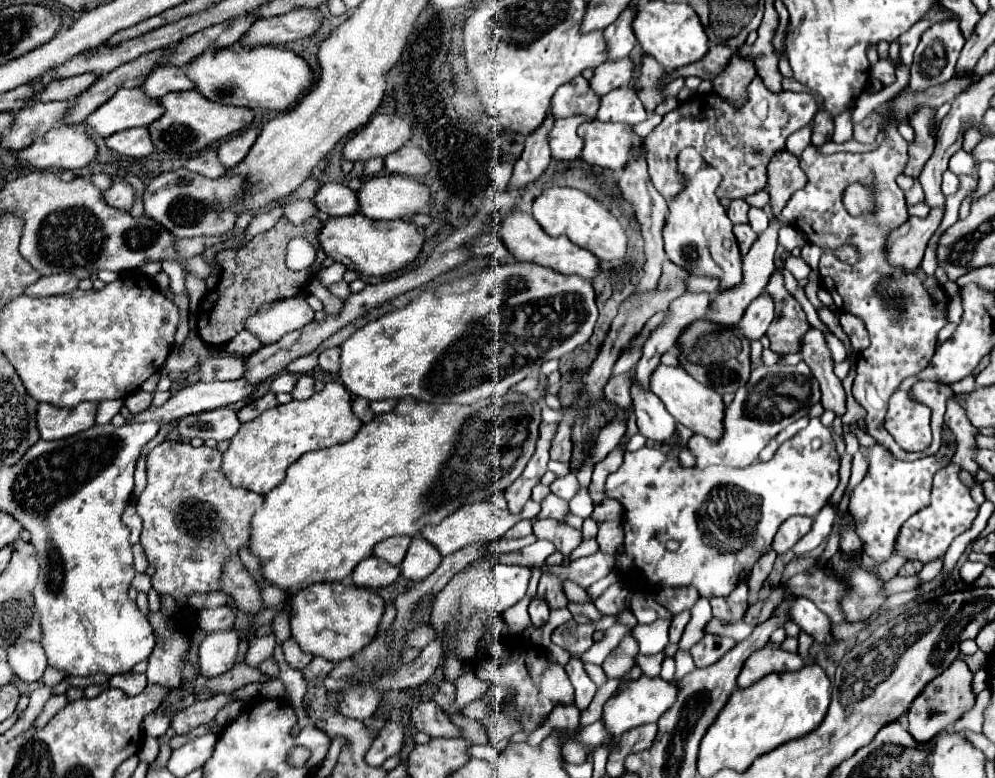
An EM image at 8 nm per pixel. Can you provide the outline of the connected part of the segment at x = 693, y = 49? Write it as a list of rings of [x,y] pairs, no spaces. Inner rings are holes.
[[[666,1],[642,3],[638,7],[638,15],[632,27],[644,53],[652,55],[666,71],[676,71],[680,67],[696,63],[708,53],[708,37],[702,29],[702,23],[698,21],[698,15],[688,3],[666,3]]]

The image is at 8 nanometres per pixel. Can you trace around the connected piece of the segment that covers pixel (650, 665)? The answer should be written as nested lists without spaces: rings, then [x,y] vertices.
[[[664,653],[650,655],[650,657],[640,655],[638,661],[636,661],[636,665],[642,667],[642,673],[644,673],[644,675],[652,675],[652,677],[654,677],[654,675],[660,673],[660,663],[662,663],[662,659],[664,659]]]

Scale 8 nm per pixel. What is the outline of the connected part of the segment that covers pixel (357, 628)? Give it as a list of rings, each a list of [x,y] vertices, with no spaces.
[[[314,583],[304,587],[290,599],[290,605],[292,637],[298,641],[300,649],[332,663],[350,659],[364,649],[376,637],[380,619],[384,615],[384,601],[380,595],[364,587],[342,583]]]

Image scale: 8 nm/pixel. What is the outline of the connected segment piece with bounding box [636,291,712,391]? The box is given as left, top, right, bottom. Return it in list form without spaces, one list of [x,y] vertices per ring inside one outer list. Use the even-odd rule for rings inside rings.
[[[684,293],[670,303],[668,319],[664,319],[658,329],[652,331],[642,347],[642,357],[636,363],[636,379],[642,389],[650,391],[650,377],[660,363],[660,357],[672,349],[678,337],[698,319],[704,319],[706,309],[712,301],[710,293]]]

